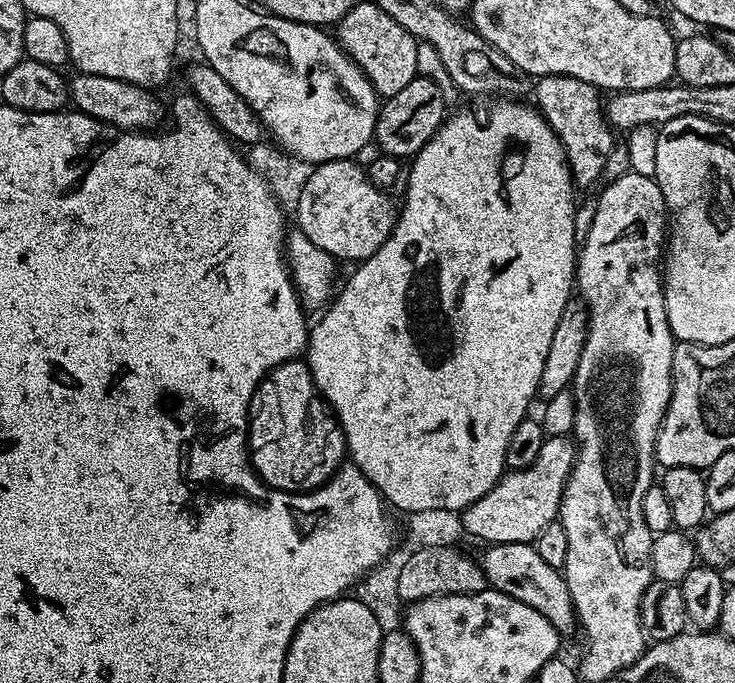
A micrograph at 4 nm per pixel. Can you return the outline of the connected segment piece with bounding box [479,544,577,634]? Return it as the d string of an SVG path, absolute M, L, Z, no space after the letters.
M489 544L483 549L484 560L479 561L480 568L484 571L484 577L488 579L488 588L506 594L542 614L542 618L549 620L556 627L557 632L567 634L571 628L577 627L576 608L570 598L568 583L564 581L563 571L548 565L538 554L538 550L532 544Z

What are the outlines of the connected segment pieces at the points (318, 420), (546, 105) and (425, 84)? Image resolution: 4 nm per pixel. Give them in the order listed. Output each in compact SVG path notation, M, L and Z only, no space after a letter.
M297 358L280 364L269 371L256 388L249 404L246 446L253 471L269 488L281 489L284 492L312 491L339 471L347 453L344 432L335 413L318 392L305 361Z
M542 76L535 81L534 92L535 88L535 107L540 109L544 121L562 142L568 168L572 171L573 185L580 190L590 187L596 179L603 177L607 159L614 149L614 129L608 123L601 89L573 76Z
M417 74L398 94L387 97L376 113L375 147L380 147L383 155L397 158L411 158L420 152L446 119L444 91L436 81Z

